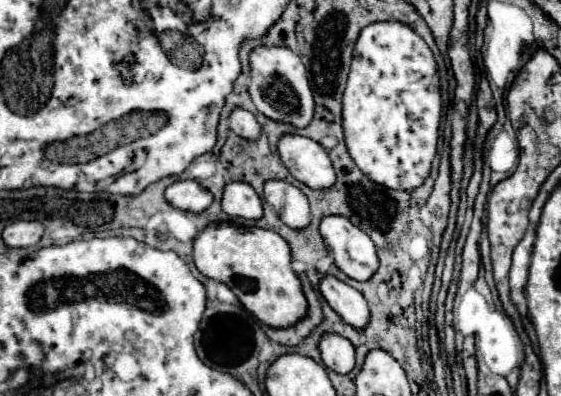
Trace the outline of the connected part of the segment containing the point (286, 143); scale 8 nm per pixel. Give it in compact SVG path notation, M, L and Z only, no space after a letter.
M294 133L280 135L278 153L288 171L312 189L330 187L336 181L328 153L310 137Z

